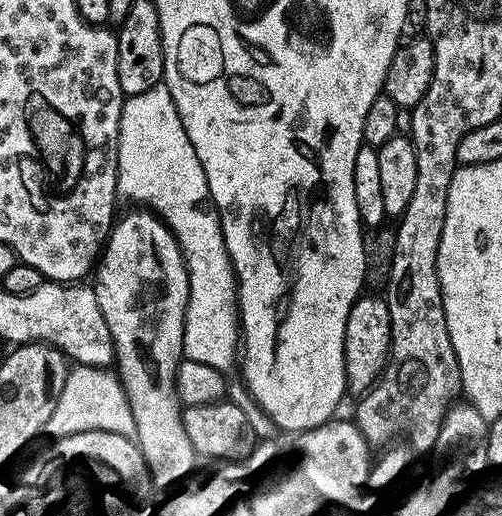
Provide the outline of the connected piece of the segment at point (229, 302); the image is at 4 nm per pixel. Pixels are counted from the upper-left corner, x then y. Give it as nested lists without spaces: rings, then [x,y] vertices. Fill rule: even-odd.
[[[164,83],[144,95],[135,95],[126,100],[121,120],[119,139],[119,175],[117,187],[122,198],[142,201],[160,217],[173,231],[173,236],[181,244],[185,254],[185,264],[189,266],[189,310],[185,320],[185,357],[195,363],[207,363],[219,372],[228,374],[229,368],[239,361],[239,298],[237,296],[237,274],[233,271],[233,261],[229,258],[227,243],[221,226],[221,213],[211,204],[207,175],[187,131],[179,111],[171,99],[171,91]]]

